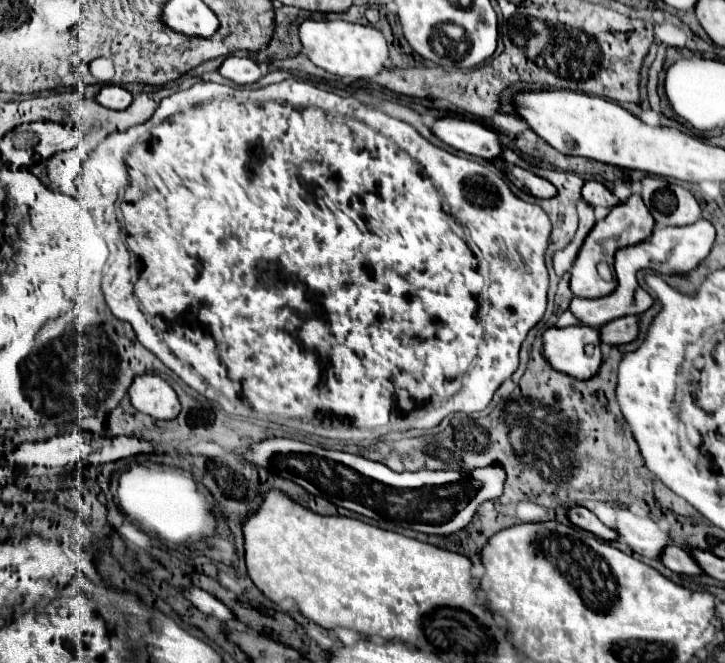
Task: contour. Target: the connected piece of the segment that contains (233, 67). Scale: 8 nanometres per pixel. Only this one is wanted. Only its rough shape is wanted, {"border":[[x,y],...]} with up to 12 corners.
{"border":[[228,57],[220,75],[236,85],[252,85],[262,77],[258,63]]}

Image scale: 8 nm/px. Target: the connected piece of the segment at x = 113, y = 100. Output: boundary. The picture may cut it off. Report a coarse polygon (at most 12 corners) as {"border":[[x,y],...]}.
{"border":[[104,85],[96,101],[108,109],[126,109],[132,93]]}

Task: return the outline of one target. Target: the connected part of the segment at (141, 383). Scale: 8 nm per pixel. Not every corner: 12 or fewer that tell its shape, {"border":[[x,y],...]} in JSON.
{"border":[[138,375],[132,405],[156,419],[180,413],[176,391],[158,375]]}

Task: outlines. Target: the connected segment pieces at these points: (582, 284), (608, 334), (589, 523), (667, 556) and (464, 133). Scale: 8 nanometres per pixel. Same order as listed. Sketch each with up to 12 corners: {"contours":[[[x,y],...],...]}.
{"contours":[[[634,193],[610,209],[586,237],[572,269],[574,297],[614,291],[596,265],[614,267],[614,253],[654,229],[654,217]],[[620,317],[600,327],[608,345],[624,345],[638,335],[638,317]],[[572,507],[568,517],[580,529],[604,541],[616,541],[618,533],[604,525],[586,507]],[[668,545],[660,559],[674,573],[706,575],[690,551]],[[440,117],[430,131],[446,145],[492,161],[496,131],[478,121]]]}

